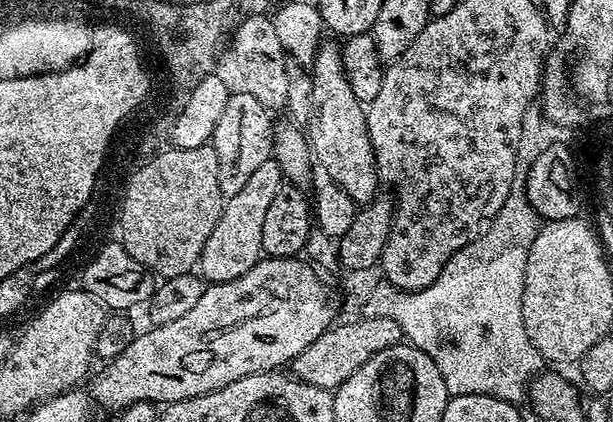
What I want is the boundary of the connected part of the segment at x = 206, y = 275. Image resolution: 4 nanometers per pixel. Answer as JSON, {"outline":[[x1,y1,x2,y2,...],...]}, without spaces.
{"outline":[[274,160,267,161,254,171,254,175,250,175,246,187,242,187,238,195,225,200,222,215,218,223,214,223,214,231,210,231,210,239,206,239,206,247,202,247,198,262,199,276,203,277,205,282,219,283,238,279,261,260,264,253,262,223,266,219,266,211,271,201,285,184,286,180,278,163]]}

